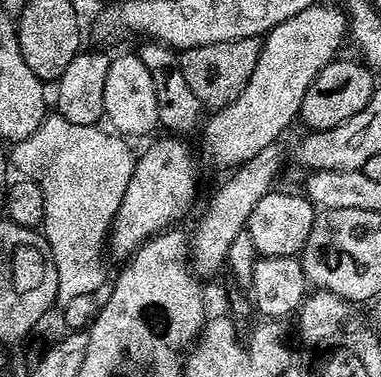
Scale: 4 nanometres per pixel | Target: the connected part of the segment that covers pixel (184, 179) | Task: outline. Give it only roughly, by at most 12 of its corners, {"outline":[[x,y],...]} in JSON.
{"outline":[[165,135],[136,158],[107,249],[128,258],[197,197],[197,165]]}

